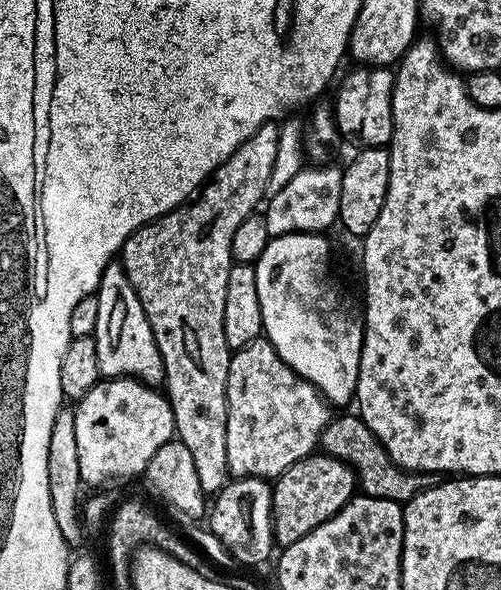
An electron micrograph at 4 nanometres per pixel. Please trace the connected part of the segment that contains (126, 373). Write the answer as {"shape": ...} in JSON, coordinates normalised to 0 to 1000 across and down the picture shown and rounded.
{"shape":[[[226,442],[204,463],[200,485],[192,488],[188,502],[192,512],[192,556],[184,568],[192,573],[192,627],[212,642],[277,642],[279,647],[297,653],[319,653],[327,646],[327,614],[319,603],[315,585],[307,578],[307,564],[299,558],[299,544],[275,510],[271,493],[259,483],[259,476],[248,461],[248,447],[240,442]]]}

